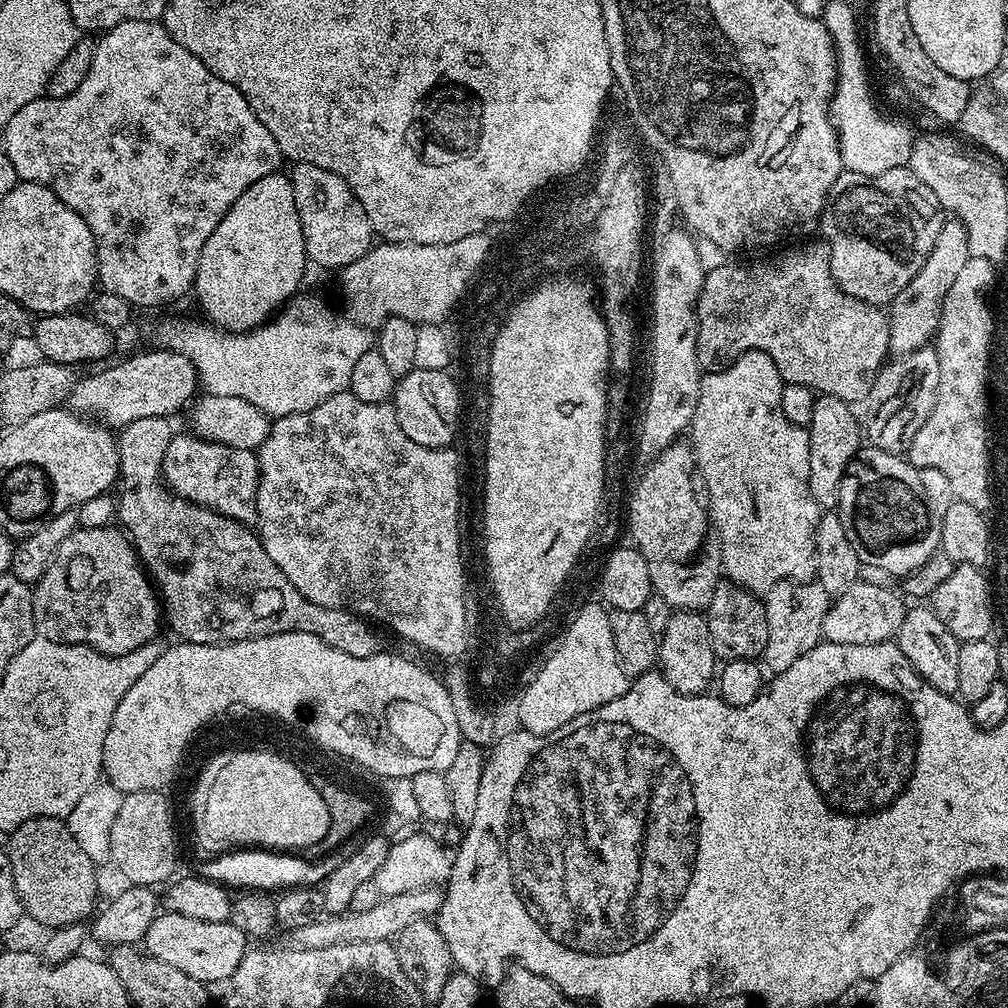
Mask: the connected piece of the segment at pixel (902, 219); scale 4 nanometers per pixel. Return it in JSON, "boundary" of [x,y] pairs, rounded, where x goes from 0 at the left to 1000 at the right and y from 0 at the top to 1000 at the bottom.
{"boundary":[[[900,165],[879,169],[879,173],[867,173],[866,175],[847,173],[840,169],[834,171],[833,176],[830,177],[823,188],[821,203],[817,206],[817,213],[813,215],[813,225],[816,237],[820,238],[823,244],[823,268],[825,269],[826,276],[829,278],[829,283],[839,292],[843,292],[855,300],[863,300],[870,304],[884,303],[885,298],[891,296],[891,292],[895,292],[895,288],[899,288],[899,284],[903,284],[907,272],[911,272],[911,268],[915,268],[915,260],[919,260],[923,248],[927,248],[927,240],[931,238],[933,225],[936,224],[937,219],[938,215],[935,213],[929,190],[923,188],[923,185],[919,185],[919,181],[915,181],[915,177],[911,177],[911,173],[907,173],[905,168]]]}

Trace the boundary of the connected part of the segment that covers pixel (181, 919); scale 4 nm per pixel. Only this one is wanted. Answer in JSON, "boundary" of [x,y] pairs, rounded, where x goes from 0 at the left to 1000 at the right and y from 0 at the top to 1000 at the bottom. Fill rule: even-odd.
{"boundary":[[[160,904],[153,915],[149,915],[149,923],[145,923],[141,940],[148,948],[157,950],[157,954],[165,954],[165,958],[173,958],[181,962],[181,966],[188,966],[188,970],[196,970],[196,974],[203,978],[214,978],[228,970],[232,962],[236,962],[236,954],[240,954],[243,944],[247,943],[248,933],[240,923],[236,923],[236,919],[228,915],[200,915],[200,911],[185,911],[182,907]]]}

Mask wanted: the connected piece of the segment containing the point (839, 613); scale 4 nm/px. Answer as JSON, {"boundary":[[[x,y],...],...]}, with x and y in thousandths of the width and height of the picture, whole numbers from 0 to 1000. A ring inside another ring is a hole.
{"boundary":[[[857,578],[843,580],[822,598],[817,614],[817,635],[820,638],[839,641],[879,639],[888,636],[893,628],[893,622],[901,608],[898,592],[892,586],[884,587],[873,579]]]}

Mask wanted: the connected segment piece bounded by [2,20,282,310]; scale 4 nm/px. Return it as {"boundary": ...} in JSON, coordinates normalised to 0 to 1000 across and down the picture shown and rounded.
{"boundary":[[[126,20],[117,26],[108,28],[106,32],[98,37],[93,50],[93,62],[89,62],[89,73],[85,73],[85,81],[81,81],[81,85],[77,85],[77,89],[73,89],[73,93],[57,99],[41,97],[22,105],[22,109],[18,109],[18,113],[14,113],[14,117],[10,117],[8,122],[3,124],[2,131],[4,131],[2,150],[10,157],[10,161],[14,161],[14,169],[18,169],[21,180],[46,185],[59,198],[65,200],[65,204],[69,204],[69,208],[73,208],[73,212],[77,212],[81,216],[81,220],[85,220],[85,224],[89,224],[89,232],[93,232],[93,244],[95,245],[95,277],[98,285],[109,292],[117,292],[117,296],[125,296],[125,300],[129,300],[132,307],[135,308],[139,308],[139,306],[159,306],[162,302],[171,302],[174,298],[181,297],[186,290],[188,293],[191,289],[194,280],[194,269],[196,268],[196,256],[200,252],[200,244],[204,244],[204,236],[208,236],[208,232],[212,232],[216,220],[220,220],[220,216],[228,208],[228,204],[232,204],[232,200],[236,200],[236,196],[240,196],[240,192],[244,188],[252,185],[252,181],[256,181],[256,177],[264,177],[268,172],[275,170],[279,166],[277,163],[280,162],[278,146],[276,141],[272,141],[272,133],[268,133],[268,129],[264,129],[264,125],[260,125],[260,121],[256,121],[248,101],[244,101],[242,94],[228,81],[216,77],[216,73],[208,70],[195,56],[188,54],[188,50],[185,50],[183,44],[173,42],[171,35],[163,29],[162,23],[153,20]]]}

